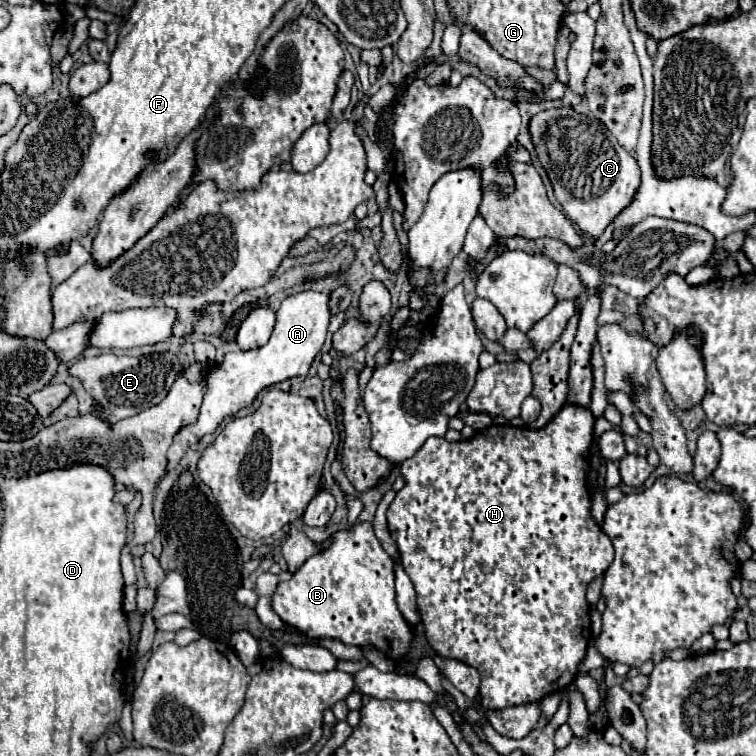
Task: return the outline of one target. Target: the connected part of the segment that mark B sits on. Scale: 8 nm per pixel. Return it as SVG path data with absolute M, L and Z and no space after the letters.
M356 523L350 529L340 529L332 533L330 539L332 543L328 549L306 559L288 581L278 585L272 595L274 611L284 623L296 627L312 639L330 637L348 645L372 645L390 659L402 659L410 651L412 631L396 605L394 559L382 549L378 537L374 535L372 523Z

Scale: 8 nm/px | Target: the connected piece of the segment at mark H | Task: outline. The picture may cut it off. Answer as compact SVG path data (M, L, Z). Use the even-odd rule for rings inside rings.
M566 405L562 411L544 427L544 429L530 429L530 427L512 427L512 425L490 425L486 431L478 431L468 441L448 443L444 437L430 437L414 457L406 459L400 465L400 473L406 479L404 489L400 489L394 501L388 507L388 529L392 539L396 541L402 567L414 583L418 613L426 627L428 643L434 651L442 657L458 659L466 665L472 665L480 673L480 695L482 705L486 709L506 709L514 705L534 703L546 697L550 691L562 691L570 681L574 681L578 673L578 665L586 655L586 647L590 641L590 605L586 601L586 587L598 575L602 575L612 559L614 547L606 533L596 525L592 519L592 499L586 491L586 471L588 471L588 457L590 447L594 441L594 415L590 409Z

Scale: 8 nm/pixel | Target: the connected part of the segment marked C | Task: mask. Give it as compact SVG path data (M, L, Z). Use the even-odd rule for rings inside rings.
M572 107L540 111L530 119L528 129L540 165L546 169L554 195L566 215L592 239L600 237L638 189L636 159L614 139L602 121L576 113Z

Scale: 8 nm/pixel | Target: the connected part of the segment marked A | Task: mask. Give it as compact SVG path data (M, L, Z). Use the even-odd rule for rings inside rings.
M304 291L286 297L280 309L276 311L276 325L266 345L252 351L226 353L222 363L212 365L208 369L208 373L204 375L204 397L202 397L198 419L192 425L180 427L180 431L174 435L174 441L168 449L166 471L168 473L174 471L190 445L198 443L206 433L214 433L226 417L232 417L240 409L248 407L262 389L286 381L290 377L306 375L314 357L324 345L328 323L330 323L330 313L328 313L326 293Z

